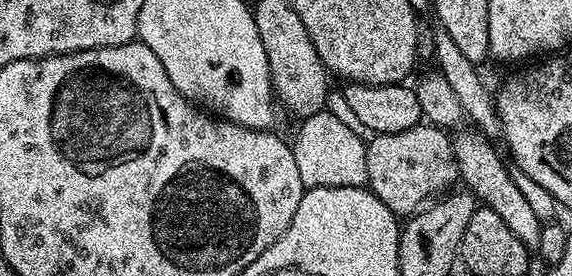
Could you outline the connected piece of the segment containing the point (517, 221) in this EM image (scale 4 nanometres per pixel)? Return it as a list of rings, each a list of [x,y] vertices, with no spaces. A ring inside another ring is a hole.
[[[472,127],[461,128],[452,137],[452,150],[459,180],[464,180],[463,188],[474,194],[483,208],[494,211],[494,215],[498,215],[498,219],[502,219],[502,223],[506,223],[506,227],[510,227],[510,231],[514,231],[514,235],[518,235],[524,245],[535,247],[540,238],[542,222],[534,215],[528,200],[525,200],[525,196],[514,185],[509,166],[503,163],[492,145],[495,144],[489,138]]]

